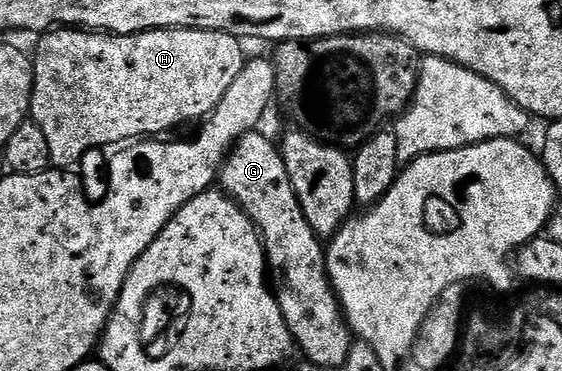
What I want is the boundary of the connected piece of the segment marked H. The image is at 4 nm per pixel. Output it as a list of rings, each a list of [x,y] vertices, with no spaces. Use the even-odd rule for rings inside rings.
[[[159,28],[153,32],[139,32],[137,36],[118,36],[109,39],[108,48],[112,51],[112,61],[109,64],[100,64],[92,68],[92,39],[93,33],[88,30],[52,30],[39,37],[40,45],[36,48],[36,56],[32,60],[32,106],[30,109],[31,123],[36,124],[46,134],[46,146],[50,146],[50,158],[57,169],[68,170],[76,164],[91,148],[104,148],[107,144],[120,146],[125,142],[136,142],[141,138],[156,138],[160,132],[168,132],[187,120],[200,120],[212,115],[216,107],[222,102],[226,90],[230,90],[230,82],[242,74],[242,66],[246,59],[244,48],[237,37],[229,32],[207,32],[197,28]]]

